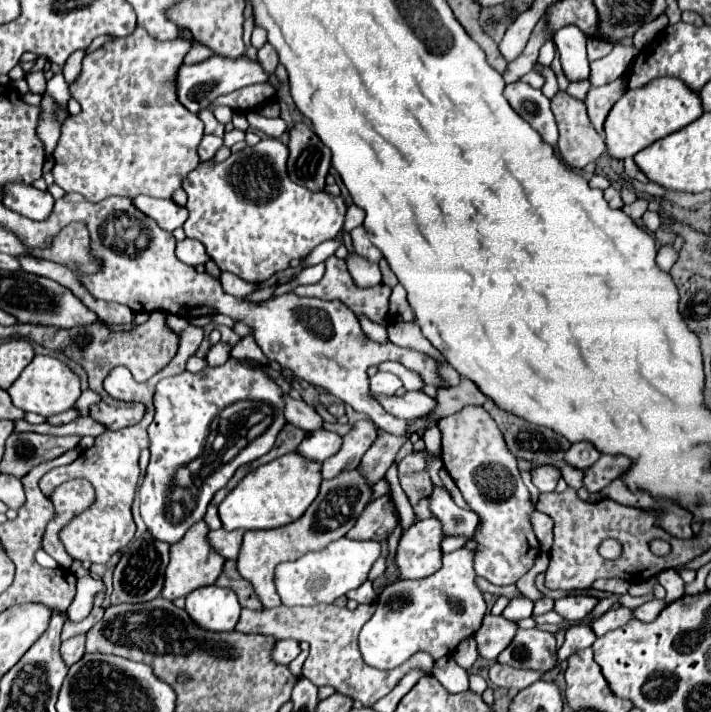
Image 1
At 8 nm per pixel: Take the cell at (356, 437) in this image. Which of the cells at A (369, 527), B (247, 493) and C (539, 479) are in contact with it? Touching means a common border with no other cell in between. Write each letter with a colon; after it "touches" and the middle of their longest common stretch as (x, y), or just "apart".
A: apart
B: touches (321, 471)
C: apart

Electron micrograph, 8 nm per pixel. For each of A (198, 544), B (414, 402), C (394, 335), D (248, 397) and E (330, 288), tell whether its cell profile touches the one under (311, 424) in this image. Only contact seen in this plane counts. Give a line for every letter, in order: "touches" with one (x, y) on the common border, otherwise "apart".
A: apart
B: apart
C: apart
D: touches (283, 407)
E: apart

